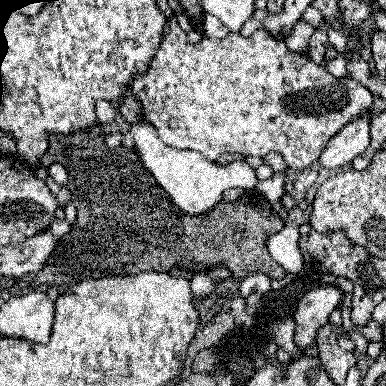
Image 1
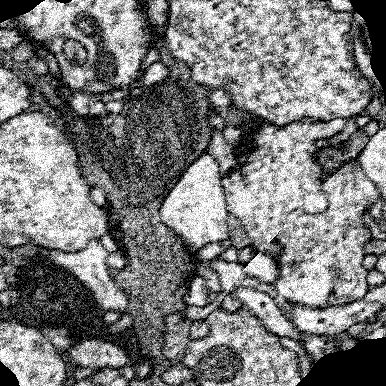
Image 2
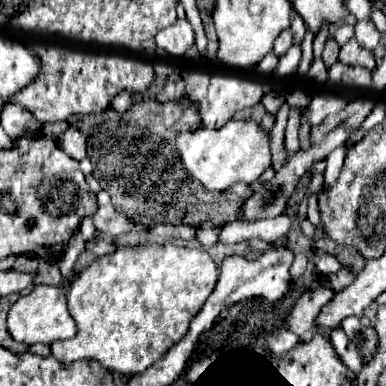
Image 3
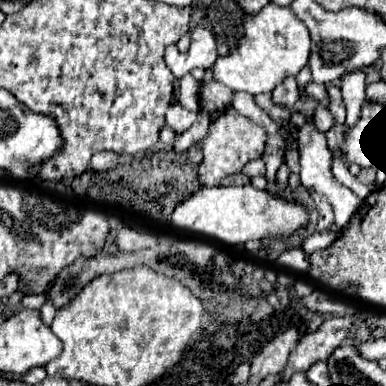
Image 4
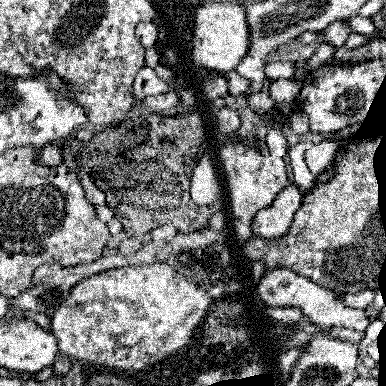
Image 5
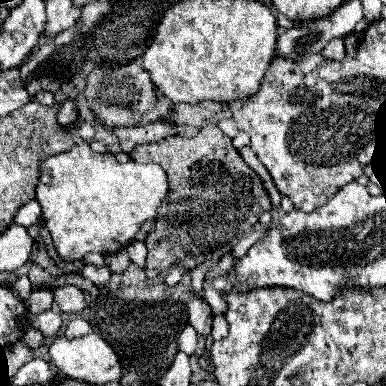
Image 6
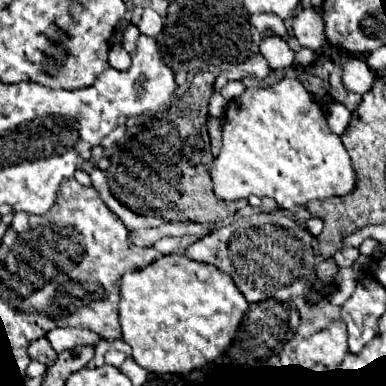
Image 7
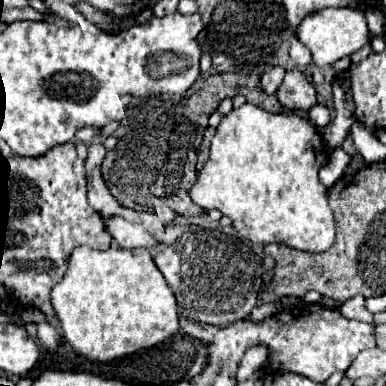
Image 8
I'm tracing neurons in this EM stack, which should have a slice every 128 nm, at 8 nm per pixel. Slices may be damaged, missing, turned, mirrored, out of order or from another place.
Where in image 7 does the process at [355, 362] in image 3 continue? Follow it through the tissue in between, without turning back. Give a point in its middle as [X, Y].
[369, 302]

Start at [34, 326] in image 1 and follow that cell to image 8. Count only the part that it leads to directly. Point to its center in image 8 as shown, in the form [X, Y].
[10, 349]

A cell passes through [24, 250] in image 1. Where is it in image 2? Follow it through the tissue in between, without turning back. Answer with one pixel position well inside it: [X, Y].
[84, 105]

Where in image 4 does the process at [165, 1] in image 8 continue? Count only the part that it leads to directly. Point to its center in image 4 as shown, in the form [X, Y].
[213, 97]

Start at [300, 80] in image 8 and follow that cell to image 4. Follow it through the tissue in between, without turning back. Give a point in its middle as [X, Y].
[323, 118]

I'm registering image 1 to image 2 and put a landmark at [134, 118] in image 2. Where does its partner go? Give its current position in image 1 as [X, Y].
[96, 210]

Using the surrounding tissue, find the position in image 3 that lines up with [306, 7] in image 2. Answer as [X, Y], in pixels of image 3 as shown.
[52, 24]

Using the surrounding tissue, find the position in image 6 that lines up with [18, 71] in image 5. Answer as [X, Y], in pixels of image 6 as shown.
[338, 276]

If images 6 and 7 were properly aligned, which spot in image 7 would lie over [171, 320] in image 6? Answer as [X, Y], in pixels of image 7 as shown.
[176, 43]

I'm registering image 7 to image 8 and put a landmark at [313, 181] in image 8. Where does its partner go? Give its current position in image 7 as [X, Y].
[326, 131]

